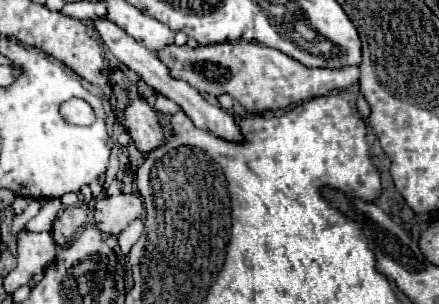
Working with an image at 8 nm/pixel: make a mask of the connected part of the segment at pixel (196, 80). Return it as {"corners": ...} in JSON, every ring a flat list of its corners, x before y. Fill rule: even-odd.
{"corners":[[257,41,221,42,221,44,209,44,209,46,198,45,195,48,187,44,183,46,171,44,169,48,163,48,161,52,157,52,157,56,169,66,173,76,187,80,199,92,207,92,213,96,227,92,229,96,239,100,247,108,247,112,259,112,259,114,267,110,281,110,281,108,287,108,289,104,297,104,313,96,325,96,333,90,341,90,359,82,357,66,309,68,275,48,257,44],[201,56,203,56,203,63,211,62,211,64,205,68,199,66,197,62,189,64,189,59,194,57,201,59]]}

